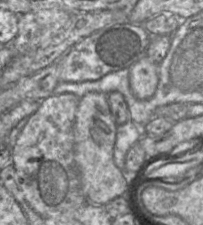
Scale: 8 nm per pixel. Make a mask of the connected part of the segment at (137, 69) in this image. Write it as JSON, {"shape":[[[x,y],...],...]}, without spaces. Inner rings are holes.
{"shape":[[[142,55],[130,69],[130,87],[133,95],[138,100],[148,100],[156,92],[159,81],[159,65],[153,63],[147,55]]]}

